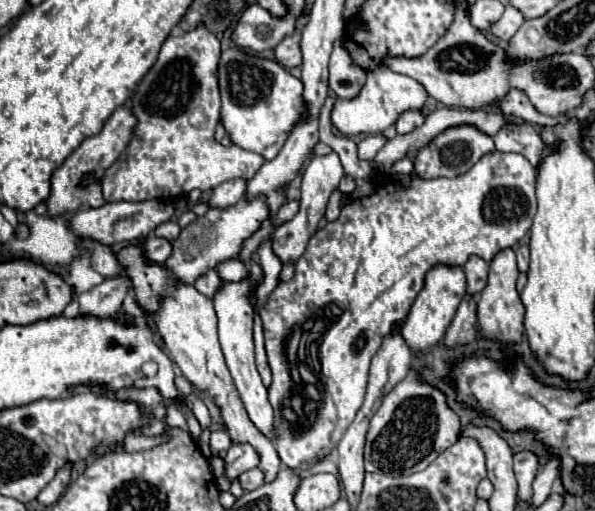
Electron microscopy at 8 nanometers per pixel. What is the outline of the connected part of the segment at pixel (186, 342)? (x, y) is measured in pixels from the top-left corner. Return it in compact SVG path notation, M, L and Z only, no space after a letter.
M136 244L120 250L118 260L134 284L134 294L136 294L138 304L144 310L152 312L152 318L156 322L156 328L166 344L166 350L168 350L172 362L178 364L182 374L190 380L190 384L196 390L208 394L212 398L212 402L220 408L222 422L224 422L226 432L232 438L232 442L234 444L250 444L258 452L258 456L260 456L258 468L264 474L264 482L276 480L276 476L282 468L282 462L276 454L276 448L272 446L272 440L268 436L264 436L248 418L246 408L240 400L240 394L234 386L234 380L228 372L226 360L224 360L220 344L218 344L216 312L212 306L212 298L200 294L194 286L180 284L164 266L148 264L142 258L142 248Z

